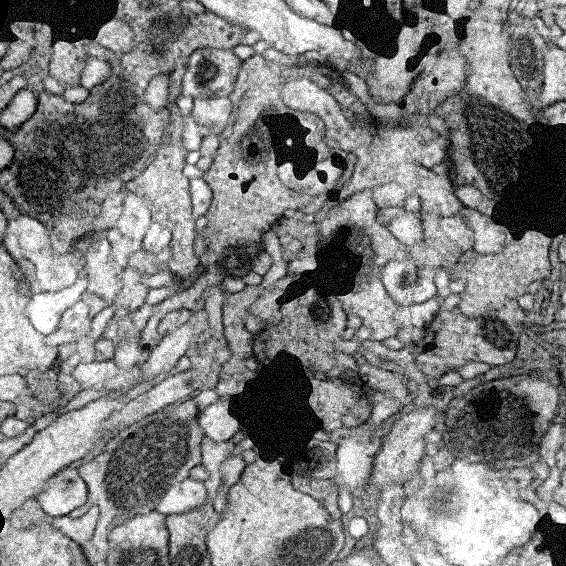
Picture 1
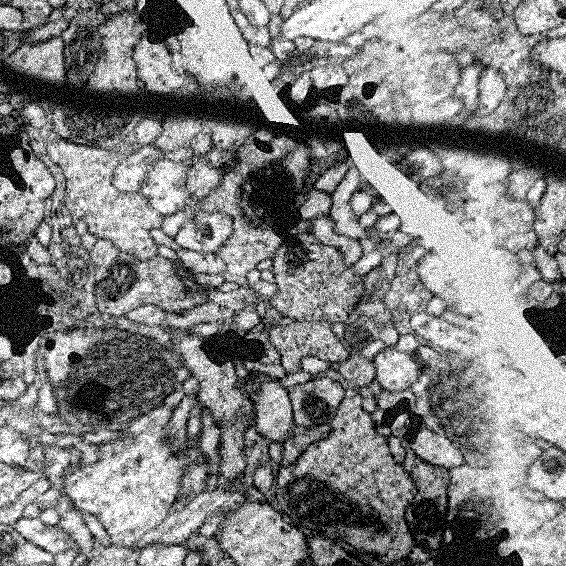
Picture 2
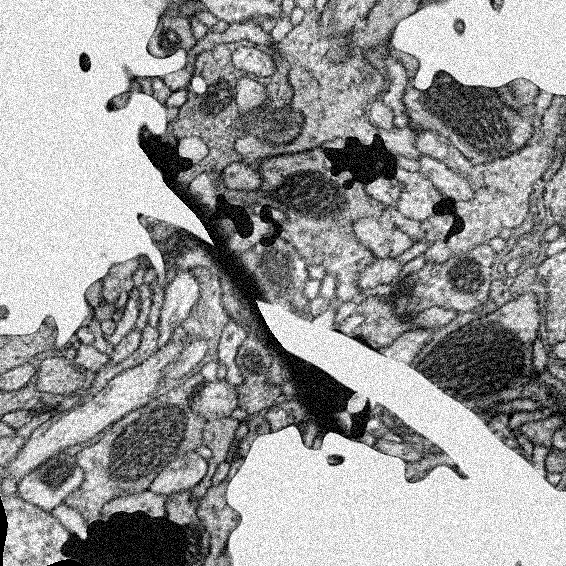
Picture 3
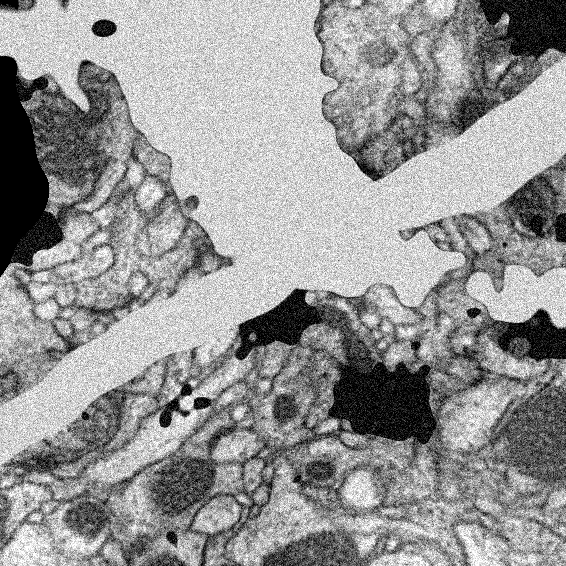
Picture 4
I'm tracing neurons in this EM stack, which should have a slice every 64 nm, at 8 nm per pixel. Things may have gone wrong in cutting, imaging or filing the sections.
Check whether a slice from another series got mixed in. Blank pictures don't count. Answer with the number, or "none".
none

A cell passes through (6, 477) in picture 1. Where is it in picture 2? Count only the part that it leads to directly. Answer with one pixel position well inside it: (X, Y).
(548, 415)

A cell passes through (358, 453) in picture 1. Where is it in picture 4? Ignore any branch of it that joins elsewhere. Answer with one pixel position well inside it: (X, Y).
(362, 493)

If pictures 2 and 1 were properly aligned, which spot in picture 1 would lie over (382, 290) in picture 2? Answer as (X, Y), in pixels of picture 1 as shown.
(235, 346)

